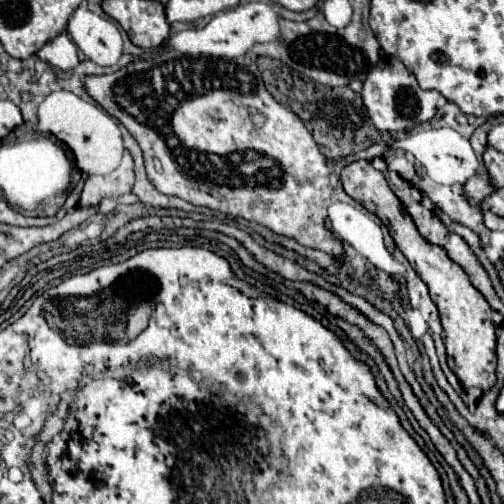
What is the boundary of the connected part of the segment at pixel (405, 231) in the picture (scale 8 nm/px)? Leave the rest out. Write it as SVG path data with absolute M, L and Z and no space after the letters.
M356 161L350 163L342 169L340 173L344 191L356 199L358 203L362 203L370 213L374 213L376 217L382 219L382 223L388 227L396 247L406 255L406 259L410 261L412 269L420 275L420 279L426 283L432 301L436 303L438 311L440 311L440 319L442 319L442 327L444 327L444 343L446 343L446 355L448 355L448 367L450 371L458 377L458 381L464 385L464 389L468 387L478 387L482 391L490 389L496 383L496 327L492 323L492 309L486 303L486 299L482 297L480 291L476 291L468 279L468 275L464 273L464 269L456 263L452 263L452 259L448 259L448 255L444 255L444 251L440 251L440 247L432 247L430 243L426 243L424 239L420 239L416 225L412 223L412 217L404 211L404 207L400 207L400 201L396 199L396 195L390 191L384 175L380 171L376 171L372 167L370 161Z

